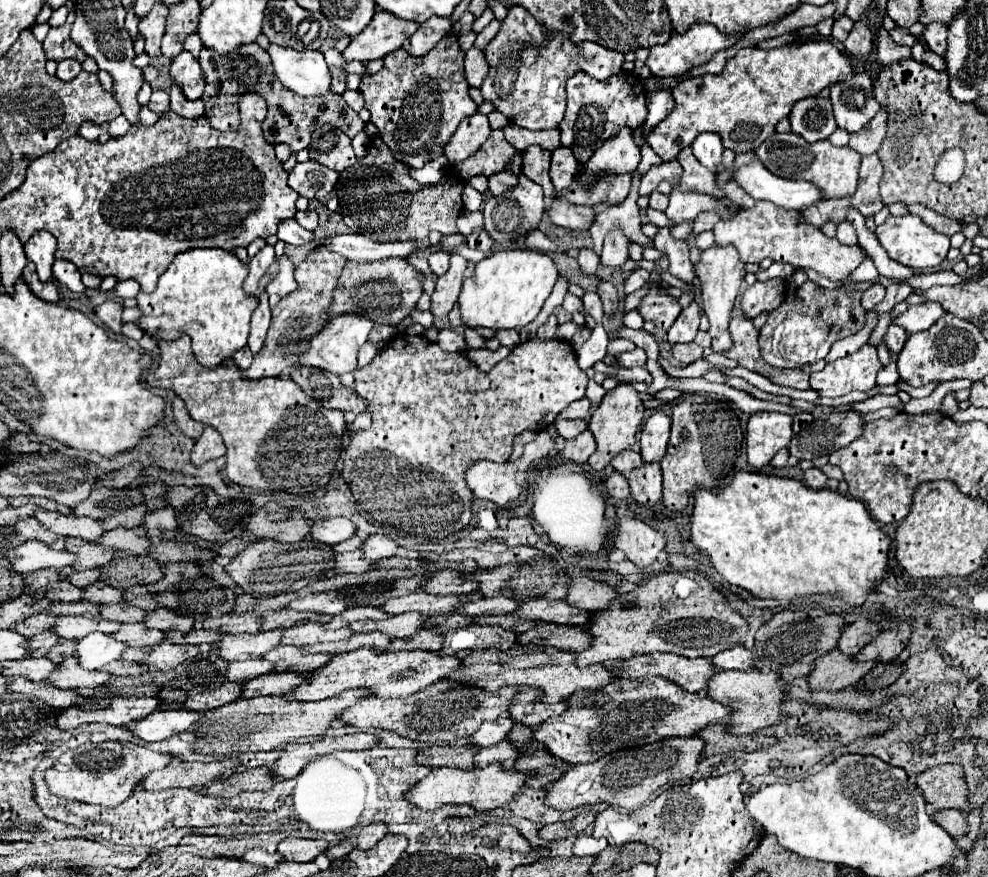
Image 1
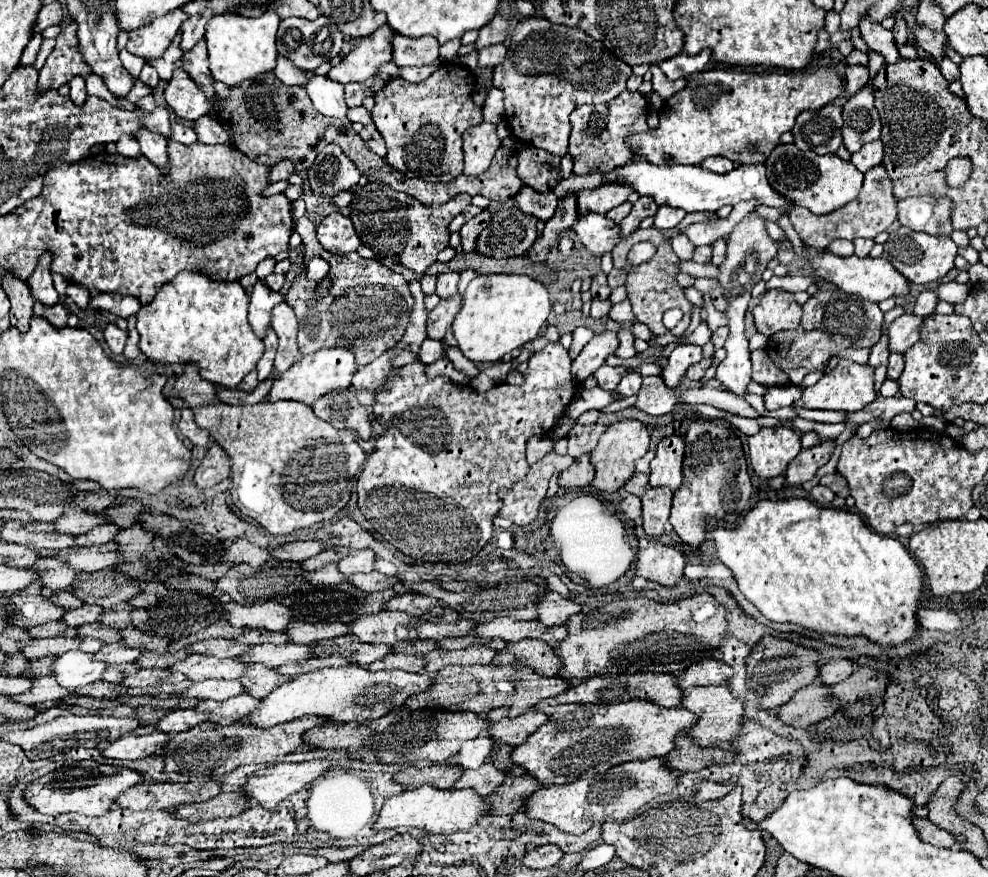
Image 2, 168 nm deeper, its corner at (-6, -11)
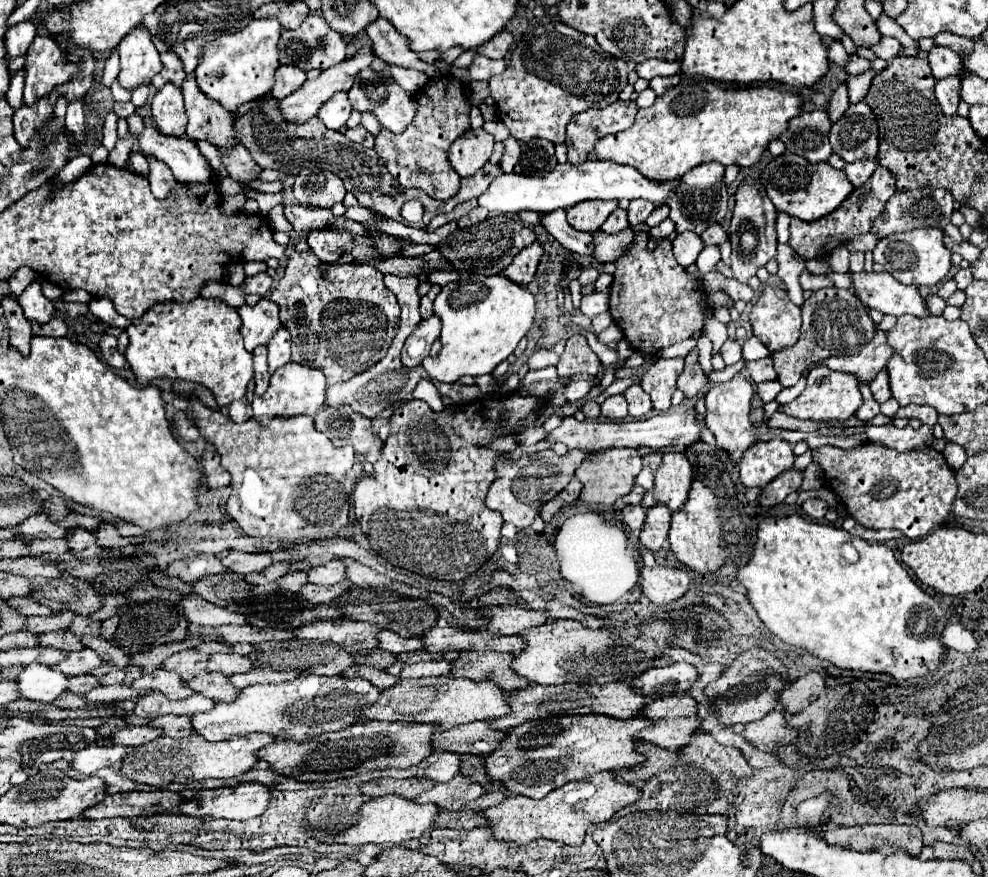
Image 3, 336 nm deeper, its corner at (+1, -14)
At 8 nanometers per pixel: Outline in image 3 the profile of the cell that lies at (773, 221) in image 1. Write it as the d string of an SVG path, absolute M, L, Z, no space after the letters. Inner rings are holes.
M856 273L854 279L854 293L860 295L862 303L870 309L876 309L884 315L914 315L914 317L930 317L926 307L926 299L918 293L916 285L902 285L900 281L892 279L888 273Z

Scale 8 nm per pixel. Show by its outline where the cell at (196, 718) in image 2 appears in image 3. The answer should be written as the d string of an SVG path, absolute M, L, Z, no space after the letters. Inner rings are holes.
M142 725L142 727L124 727L120 731L116 731L116 735L112 735L112 743L122 745L122 747L136 747L142 743L148 743L156 737L160 737L162 731Z

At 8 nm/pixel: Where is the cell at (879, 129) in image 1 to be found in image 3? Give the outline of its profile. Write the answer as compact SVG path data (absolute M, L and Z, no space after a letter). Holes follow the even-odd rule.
M862 159L862 161L856 161L856 163L850 163L844 167L844 173L848 177L848 181L854 185L854 187L860 187L864 185L872 173L876 169L876 159Z

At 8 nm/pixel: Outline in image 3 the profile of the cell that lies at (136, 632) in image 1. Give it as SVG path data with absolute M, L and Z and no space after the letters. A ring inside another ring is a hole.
M82 649L82 651L66 653L66 657L60 663L52 665L52 669L60 671L64 675L82 675L100 665L102 665L102 659L92 649Z

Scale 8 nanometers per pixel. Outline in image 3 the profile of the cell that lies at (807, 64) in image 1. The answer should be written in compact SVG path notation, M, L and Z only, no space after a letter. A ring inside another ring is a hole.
M712 81L676 85L656 97L652 107L640 109L630 129L598 139L588 159L636 167L646 179L660 183L680 179L686 171L710 161L750 167L768 143L786 131L788 121L800 113L800 105L798 95L774 87L722 89Z

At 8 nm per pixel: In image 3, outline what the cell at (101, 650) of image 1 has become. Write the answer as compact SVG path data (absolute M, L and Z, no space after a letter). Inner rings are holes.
M28 665L16 679L20 699L36 701L36 703L52 703L56 697L64 693L64 683L68 683L66 675L58 675L48 665Z

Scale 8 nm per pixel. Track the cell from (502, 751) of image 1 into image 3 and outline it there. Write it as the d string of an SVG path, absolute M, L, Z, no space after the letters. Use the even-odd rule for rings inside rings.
M456 775L448 783L434 785L430 791L420 793L414 801L416 803L434 803L440 809L444 807L446 811L456 811L456 809L472 803L474 799L478 799L482 793L484 791L478 783L472 783L468 777Z

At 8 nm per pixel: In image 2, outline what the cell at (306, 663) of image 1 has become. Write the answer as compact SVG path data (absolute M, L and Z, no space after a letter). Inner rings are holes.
M251 664L251 672L247 672L247 676L243 676L241 682L251 696L265 698L269 692L273 692L273 688L279 688L281 684L285 684L285 680L289 682L291 678L293 676L279 674L275 668L263 664Z

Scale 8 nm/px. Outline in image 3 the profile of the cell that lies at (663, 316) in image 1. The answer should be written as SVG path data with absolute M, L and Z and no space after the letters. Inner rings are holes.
M636 233L632 249L614 263L616 273L610 285L610 313L634 351L656 355L664 347L700 333L708 303L702 279L690 277L686 269L678 265L670 239L658 241L654 251L648 251L646 245L648 235Z

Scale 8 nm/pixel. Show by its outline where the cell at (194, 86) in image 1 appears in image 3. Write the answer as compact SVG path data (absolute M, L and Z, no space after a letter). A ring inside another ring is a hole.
M166 83L152 99L152 117L156 121L156 129L162 135L170 137L182 137L186 131L186 109L184 109L184 97L178 87L172 83Z

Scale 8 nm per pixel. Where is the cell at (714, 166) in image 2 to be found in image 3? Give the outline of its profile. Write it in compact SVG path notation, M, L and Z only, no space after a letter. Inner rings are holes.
M702 163L700 167L688 171L680 177L680 183L676 187L676 193L668 195L664 199L664 205L670 207L670 219L676 225L676 233L694 231L702 233L712 223L722 225L726 213L728 213L728 189L724 183L724 165L720 163Z

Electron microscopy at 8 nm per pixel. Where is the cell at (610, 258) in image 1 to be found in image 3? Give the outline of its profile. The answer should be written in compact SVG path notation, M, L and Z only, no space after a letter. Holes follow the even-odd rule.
M636 199L636 201L630 201L630 207L628 207L628 221L630 225L640 225L648 219L648 215L656 209L654 203L646 201L646 199Z

